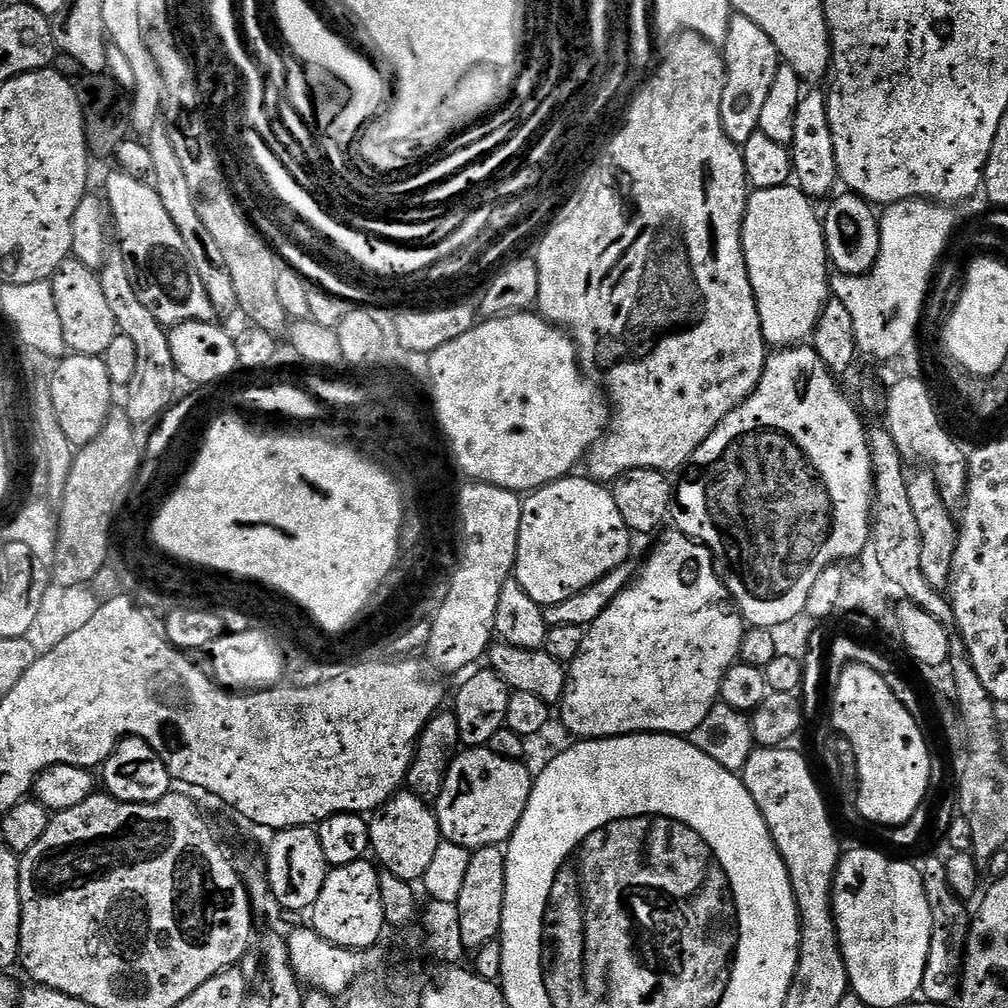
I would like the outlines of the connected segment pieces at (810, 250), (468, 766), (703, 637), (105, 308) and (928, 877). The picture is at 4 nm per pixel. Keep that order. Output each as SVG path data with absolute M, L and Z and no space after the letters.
M796 186L755 189L749 195L740 231L750 286L758 306L765 345L796 346L807 341L816 329L822 306L830 298L830 261L828 243L824 241L824 225L812 209L813 201Z
M486 746L461 751L449 766L446 778L442 782L442 790L434 801L434 811L441 837L447 843L469 850L507 845L526 810L532 793L534 776L533 773L528 773L526 765L527 763L518 760L498 758L498 754L491 752Z
M669 530L664 536L664 541L649 554L644 569L638 572L627 588L623 588L616 595L610 606L606 606L606 610L602 610L599 618L588 625L578 654L567 665L568 681L564 687L564 699L558 705L560 720L564 723L565 730L573 732L581 741L611 740L614 736L637 734L691 737L694 726L699 726L702 718L706 718L706 714L710 714L712 707L720 700L722 678L728 667L737 663L745 631L746 621L740 615L740 609L736 607L732 597L728 595L728 587L716 575L716 566L712 563L712 555L708 547L699 540L691 540L684 532Z
M69 258L62 262L62 266L58 266L50 283L58 308L59 321L62 322L67 351L78 356L103 357L105 350L110 347L110 342L114 342L118 335L118 329L114 313L106 303L102 291L99 271L90 266L82 266L82 262Z
M928 856L919 861L920 877L926 890L926 902L930 906L932 929L930 946L926 958L926 970L922 970L922 982L919 995L925 996L932 1004L948 1004L960 995L960 981L964 967L964 949L970 927L970 912L967 912L965 901L960 900L950 890L946 882L946 866L941 857Z

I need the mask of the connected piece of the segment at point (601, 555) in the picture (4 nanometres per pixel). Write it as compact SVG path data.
M569 474L562 480L555 480L545 488L537 488L523 501L522 526L518 530L514 578L542 606L557 604L570 598L575 592L594 586L598 578L610 574L618 566L628 564L632 552L634 533L622 520L611 487L597 482L587 475Z

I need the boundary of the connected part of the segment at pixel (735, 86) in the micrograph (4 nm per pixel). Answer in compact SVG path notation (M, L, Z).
M733 13L728 23L727 38L722 45L724 57L724 88L720 117L726 138L742 146L758 131L762 118L762 105L770 94L771 83L782 61L770 36L756 22L740 13Z

